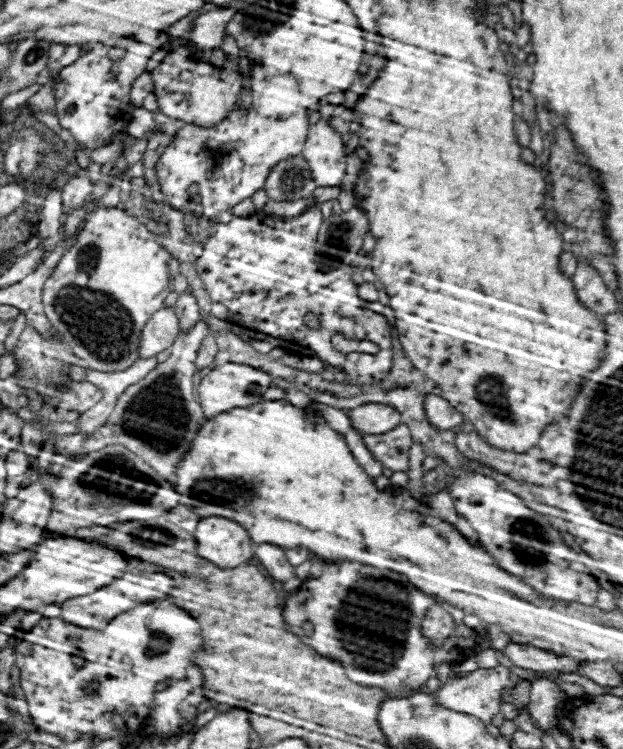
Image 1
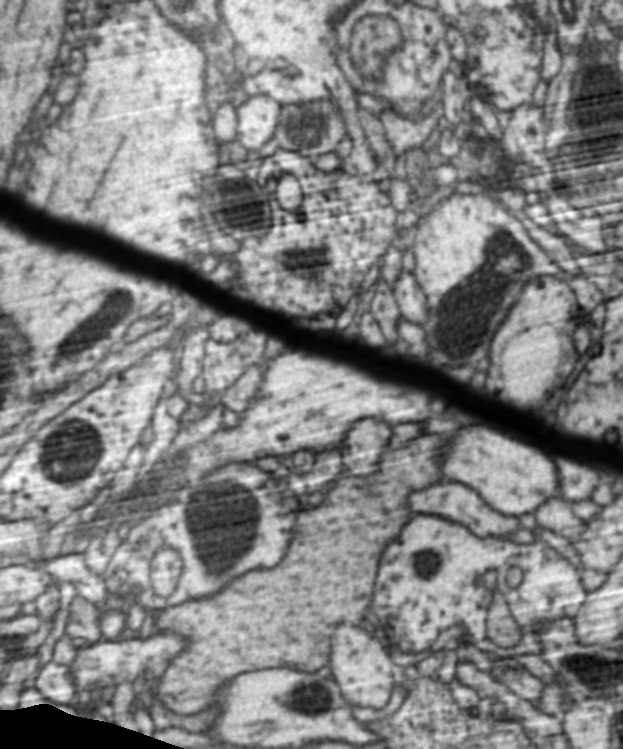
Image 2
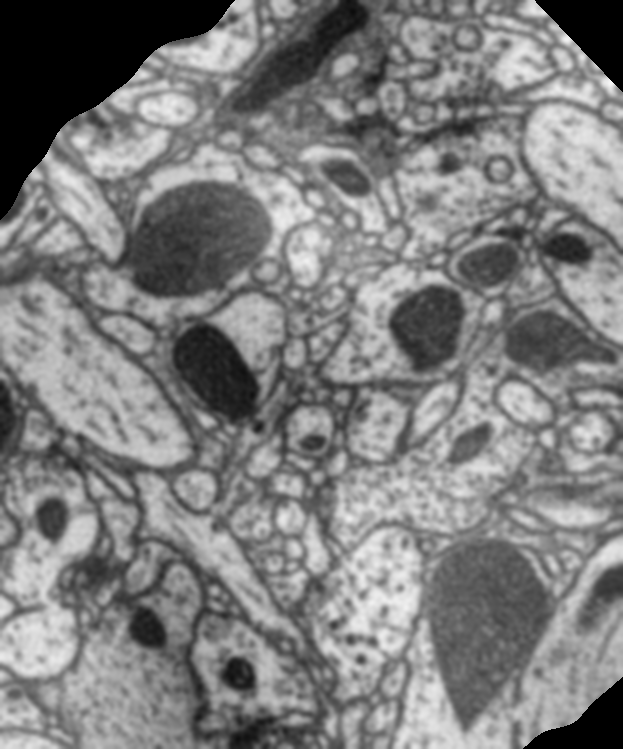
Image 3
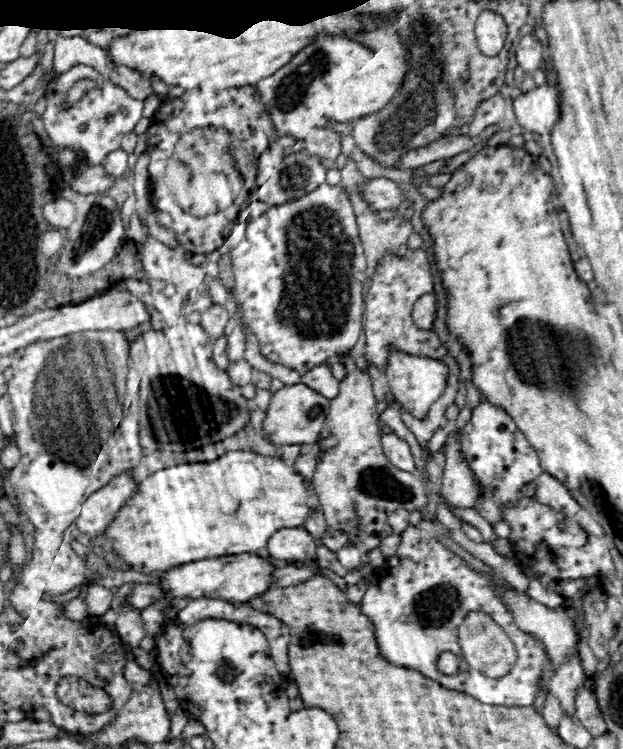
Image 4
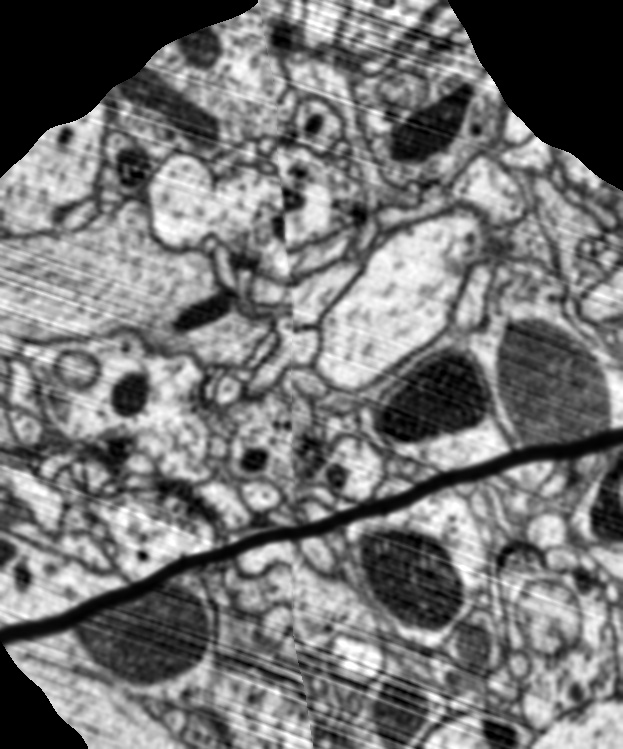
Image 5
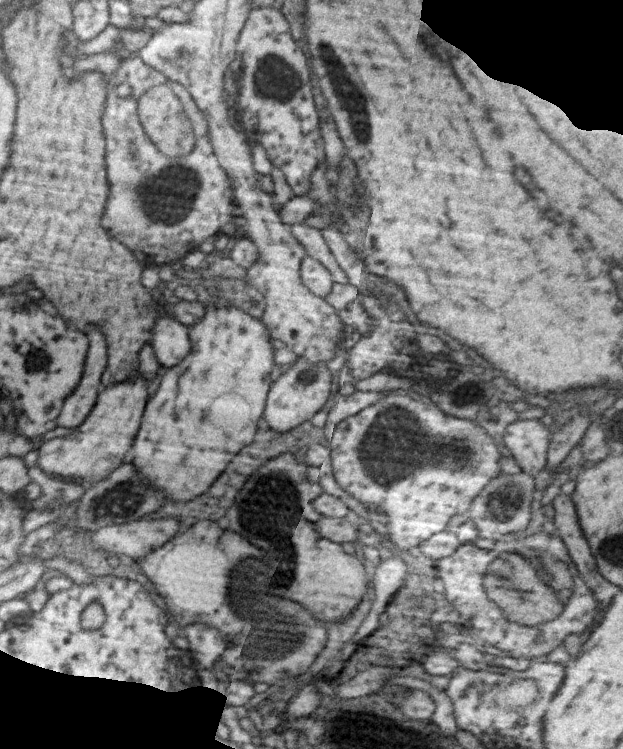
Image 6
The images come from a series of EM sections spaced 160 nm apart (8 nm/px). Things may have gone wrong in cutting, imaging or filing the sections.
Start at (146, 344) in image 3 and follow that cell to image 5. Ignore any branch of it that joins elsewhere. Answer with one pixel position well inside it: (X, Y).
(468, 312)

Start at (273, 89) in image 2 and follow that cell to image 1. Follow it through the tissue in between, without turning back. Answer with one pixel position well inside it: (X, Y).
(229, 162)

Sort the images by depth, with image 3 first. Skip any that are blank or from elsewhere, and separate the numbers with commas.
3, 5, 4, 6, 2, 1

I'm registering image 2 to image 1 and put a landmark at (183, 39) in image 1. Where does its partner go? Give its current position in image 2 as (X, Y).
(424, 0)

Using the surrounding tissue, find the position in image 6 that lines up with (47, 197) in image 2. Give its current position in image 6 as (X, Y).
(545, 250)

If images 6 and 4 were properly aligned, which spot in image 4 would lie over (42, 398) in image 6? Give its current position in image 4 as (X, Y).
(184, 662)

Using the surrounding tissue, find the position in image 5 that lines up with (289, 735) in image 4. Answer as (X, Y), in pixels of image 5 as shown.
(203, 195)

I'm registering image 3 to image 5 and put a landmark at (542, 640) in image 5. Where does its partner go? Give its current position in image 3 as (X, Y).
(450, 203)

